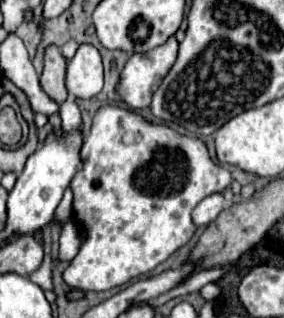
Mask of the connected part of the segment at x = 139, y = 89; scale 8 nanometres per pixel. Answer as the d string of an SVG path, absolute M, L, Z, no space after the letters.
M170 37L164 45L144 55L130 55L124 69L120 71L120 83L116 87L120 99L132 109L148 107L152 93L172 69L176 57L178 57L176 37Z

